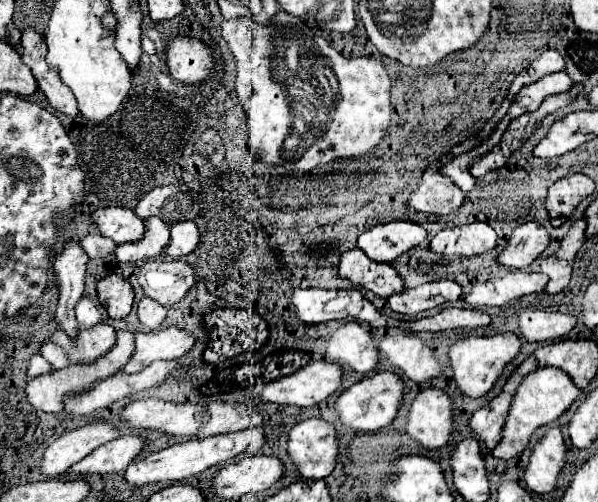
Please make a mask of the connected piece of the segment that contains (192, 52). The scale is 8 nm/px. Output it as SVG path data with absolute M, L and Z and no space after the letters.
M175 37L167 45L167 65L175 81L201 85L211 75L213 59L203 41L193 37Z

